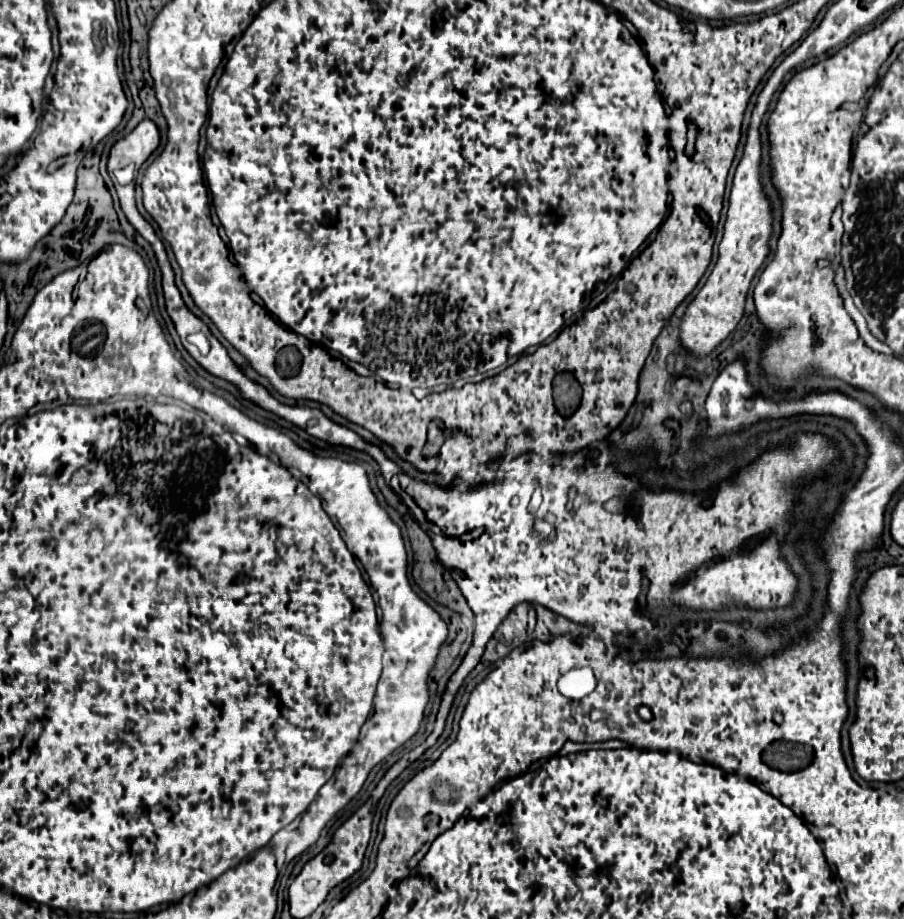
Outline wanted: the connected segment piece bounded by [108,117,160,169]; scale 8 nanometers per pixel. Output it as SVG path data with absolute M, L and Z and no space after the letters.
M146 117L138 123L138 127L132 133L114 143L114 147L110 149L108 167L116 169L134 161L136 165L142 165L150 157L150 153L158 147L158 143L160 143L160 131L156 123Z

